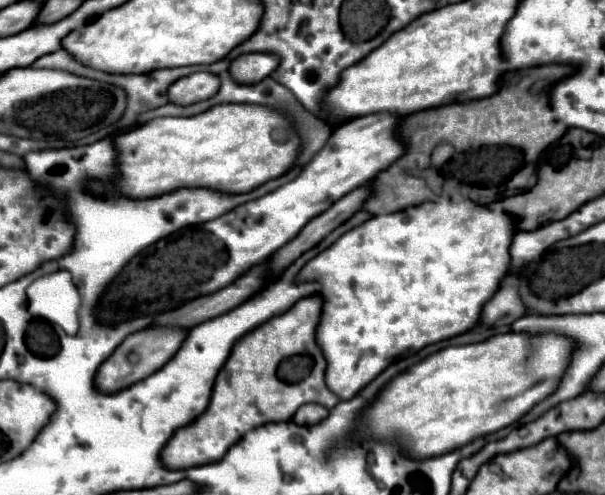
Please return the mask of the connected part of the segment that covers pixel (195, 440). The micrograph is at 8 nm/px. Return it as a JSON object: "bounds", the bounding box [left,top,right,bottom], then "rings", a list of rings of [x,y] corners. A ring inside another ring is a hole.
{"bounds":[163,294,339,468],"rings":[[[321,294],[299,300],[291,310],[271,318],[247,336],[243,336],[221,368],[209,408],[189,426],[179,428],[163,448],[167,468],[193,468],[217,462],[247,432],[267,422],[287,422],[303,404],[321,404],[333,408],[339,398],[325,384],[327,360],[315,340],[321,320]]]}

